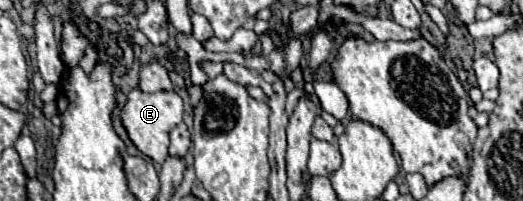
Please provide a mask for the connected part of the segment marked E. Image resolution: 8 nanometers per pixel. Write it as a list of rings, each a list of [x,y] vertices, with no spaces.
[[[134,88],[128,94],[128,102],[122,108],[122,124],[128,130],[130,140],[138,146],[138,150],[146,156],[150,156],[154,162],[164,162],[168,156],[168,146],[170,146],[170,128],[174,128],[176,124],[182,122],[182,114],[184,114],[184,102],[176,92],[154,92],[154,94],[146,94],[138,88]]]

